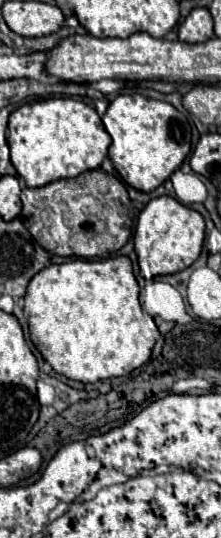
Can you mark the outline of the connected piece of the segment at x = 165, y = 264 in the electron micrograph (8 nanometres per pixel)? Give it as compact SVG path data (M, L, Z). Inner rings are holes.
M156 197L138 215L133 239L134 249L138 253L140 275L144 279L178 273L200 257L204 243L204 217L172 197Z

